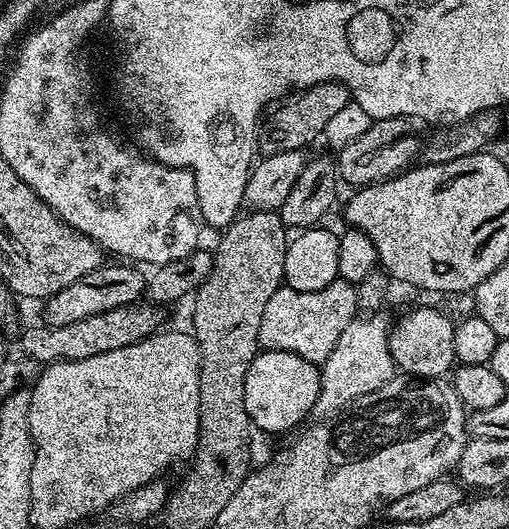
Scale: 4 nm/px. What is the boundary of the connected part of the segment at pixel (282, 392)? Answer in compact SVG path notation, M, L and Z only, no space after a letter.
M259 351L254 357L252 366L248 366L248 374L244 378L244 410L248 410L248 418L255 429L262 432L286 432L294 428L307 415L314 411L314 403L320 394L322 374L319 365L310 360L300 358L291 352Z

